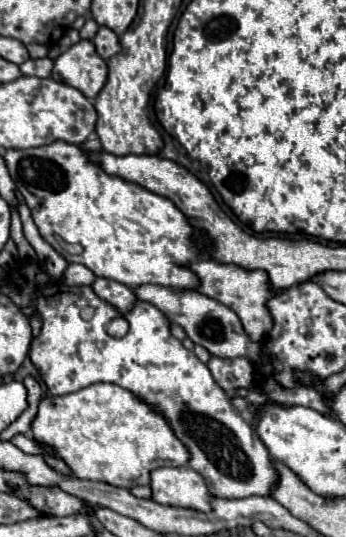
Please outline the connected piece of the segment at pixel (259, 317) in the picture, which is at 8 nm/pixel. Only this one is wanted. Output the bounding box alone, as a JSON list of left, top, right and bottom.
[188,260,274,342]

